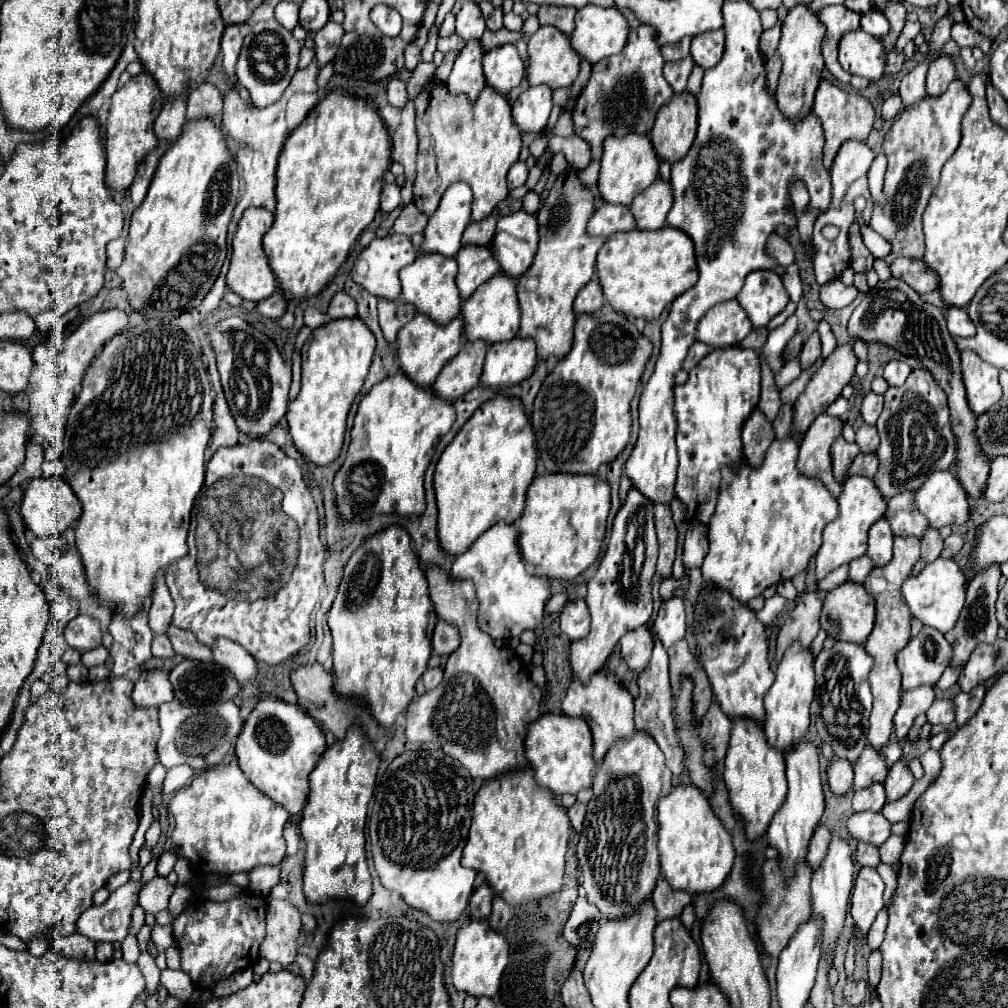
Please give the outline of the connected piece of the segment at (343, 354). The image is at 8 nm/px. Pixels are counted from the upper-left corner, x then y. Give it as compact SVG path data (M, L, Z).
M337 319L313 329L303 347L301 391L285 413L295 447L315 465L329 465L339 457L347 413L355 395L361 391L375 351L373 333L359 319Z

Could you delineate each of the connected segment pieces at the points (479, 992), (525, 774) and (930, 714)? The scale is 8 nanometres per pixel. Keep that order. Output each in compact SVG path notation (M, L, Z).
M471 919L457 933L457 943L453 951L453 985L473 997L493 997L501 985L501 973L509 963L509 945L501 933L489 927L487 921Z
M531 769L505 773L483 783L475 795L473 825L461 865L485 873L487 883L507 905L541 899L563 885L569 833L567 811L553 801L551 791L535 785Z
M935 699L935 703L927 711L927 721L931 725L951 725L955 721L953 703L949 699Z

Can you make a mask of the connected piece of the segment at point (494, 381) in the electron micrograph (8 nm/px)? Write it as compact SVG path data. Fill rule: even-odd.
M515 337L513 341L501 341L501 345L491 345L487 349L483 373L481 373L481 387L485 389L497 389L497 387L511 387L525 381L537 365L537 351L535 343L531 339Z

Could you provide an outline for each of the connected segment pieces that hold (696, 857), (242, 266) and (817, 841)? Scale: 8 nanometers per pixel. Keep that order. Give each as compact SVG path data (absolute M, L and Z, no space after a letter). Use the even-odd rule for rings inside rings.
M691 783L677 785L667 797L659 801L659 857L661 871L673 889L689 895L711 893L725 883L735 859L731 835L709 807L707 797Z
M265 207L261 209L247 209L239 221L239 227L233 237L233 255L231 255L231 265L227 273L227 287L237 293L241 299L249 301L261 301L269 297L277 289L277 281L273 271L269 269L265 251L263 251L263 235L273 223L273 213L269 213Z
M819 825L813 833L813 839L811 839L811 845L809 845L809 853L807 853L807 863L809 867L815 871L821 861L825 859L825 853L829 851L829 841L831 841L831 831L823 825Z

